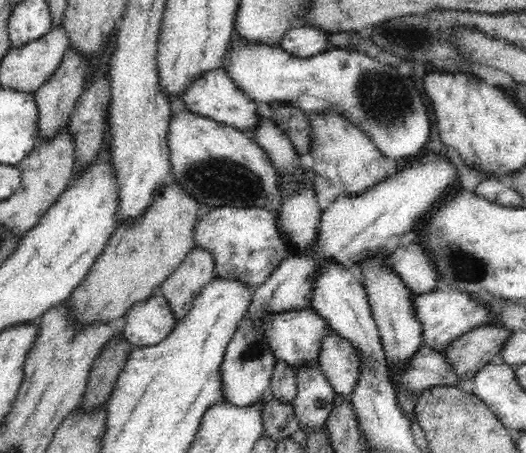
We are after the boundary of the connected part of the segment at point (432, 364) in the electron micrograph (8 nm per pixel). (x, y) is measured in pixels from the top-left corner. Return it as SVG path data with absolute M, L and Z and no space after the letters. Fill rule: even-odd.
M430 346L421 347L414 357L409 362L404 362L402 365L389 367L388 372L390 372L390 378L392 378L392 384L394 384L394 389L401 392L408 393L408 395L417 396L415 404L418 402L418 396L431 388L431 386L453 386L459 384L461 386L462 379L458 378L458 374L454 373L454 365L450 362L449 358L446 358L445 350L433 350Z

